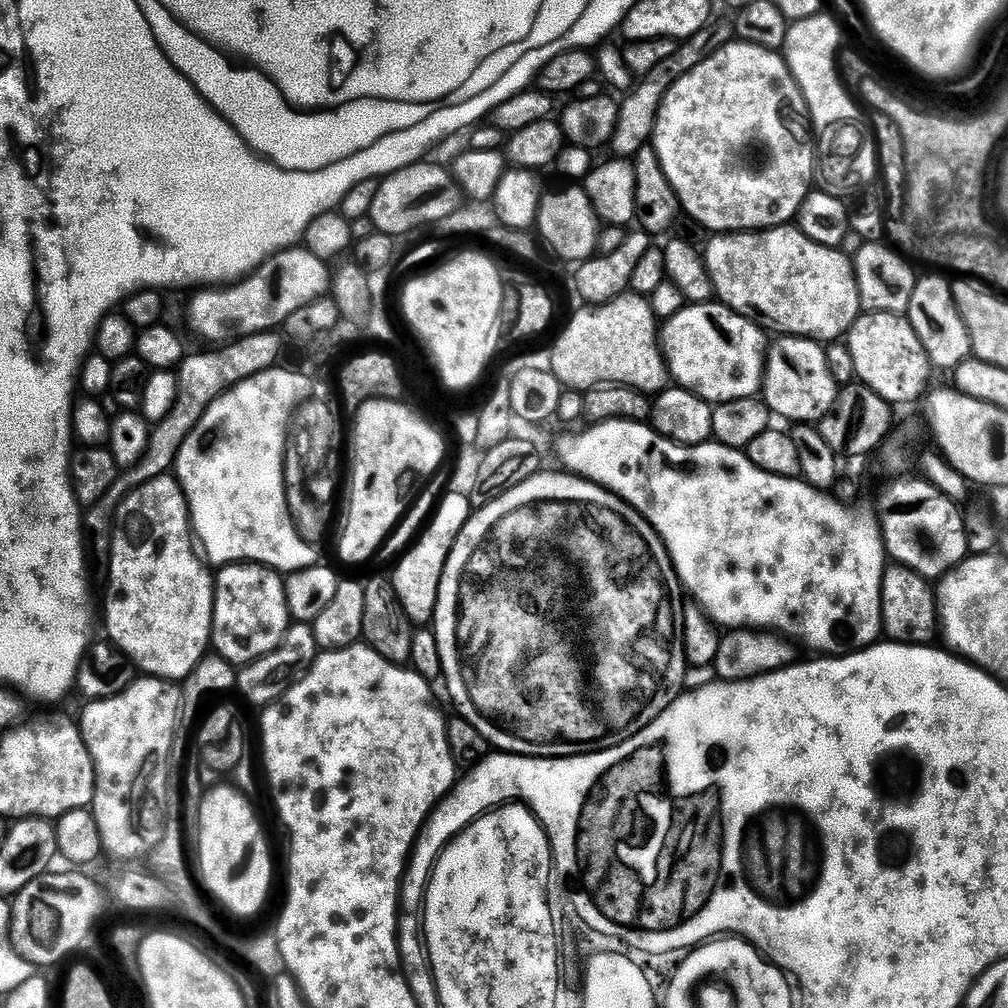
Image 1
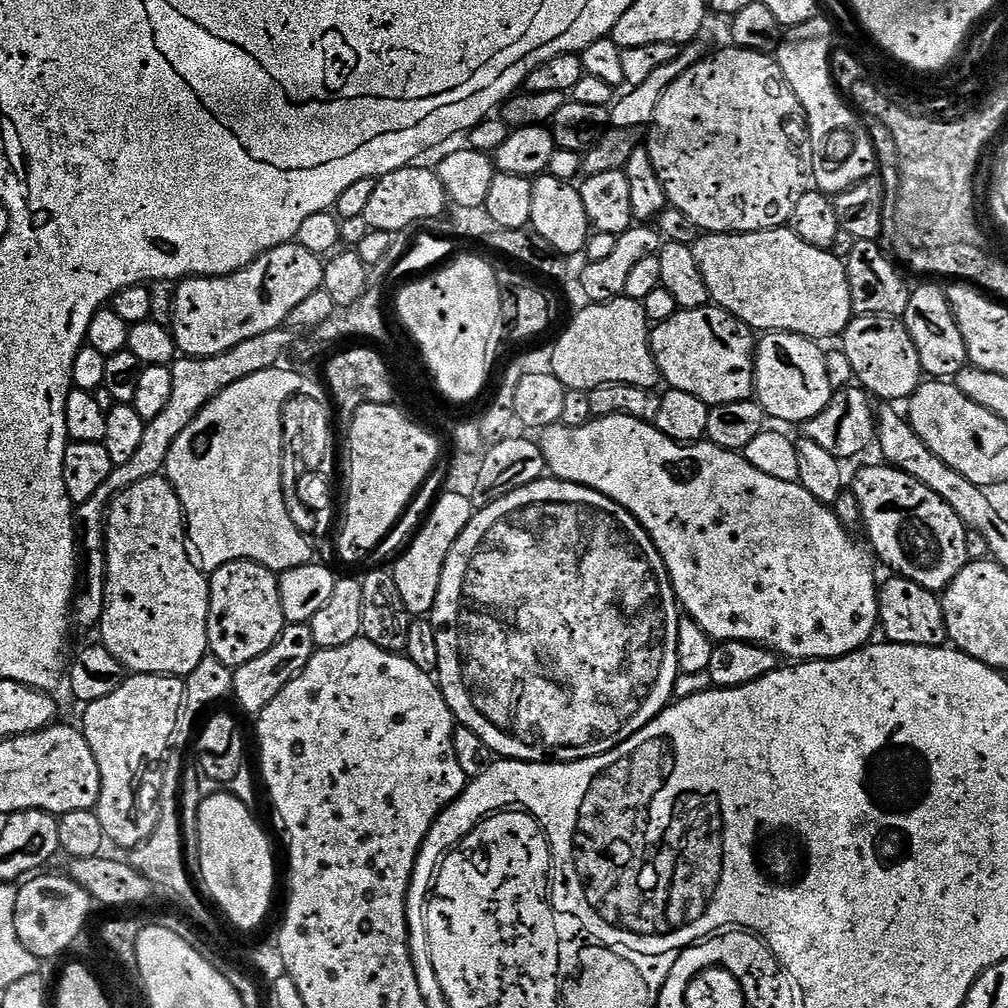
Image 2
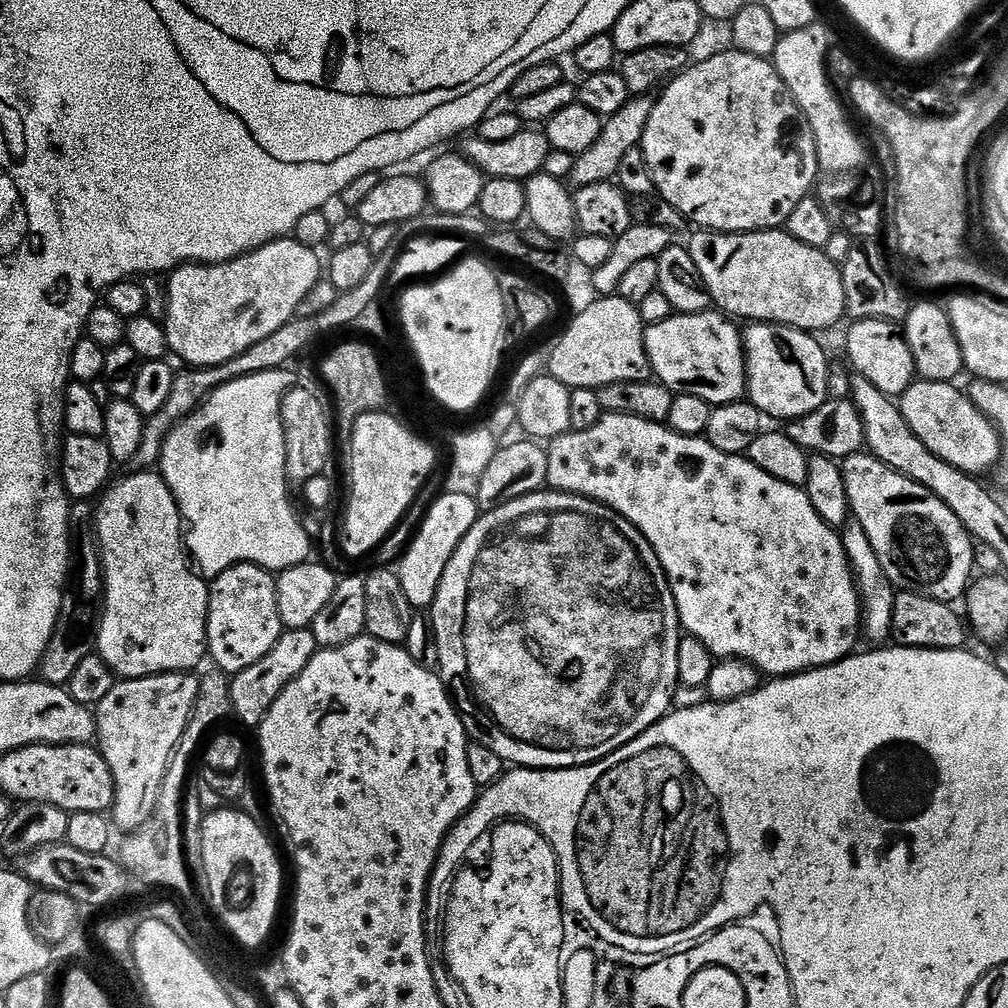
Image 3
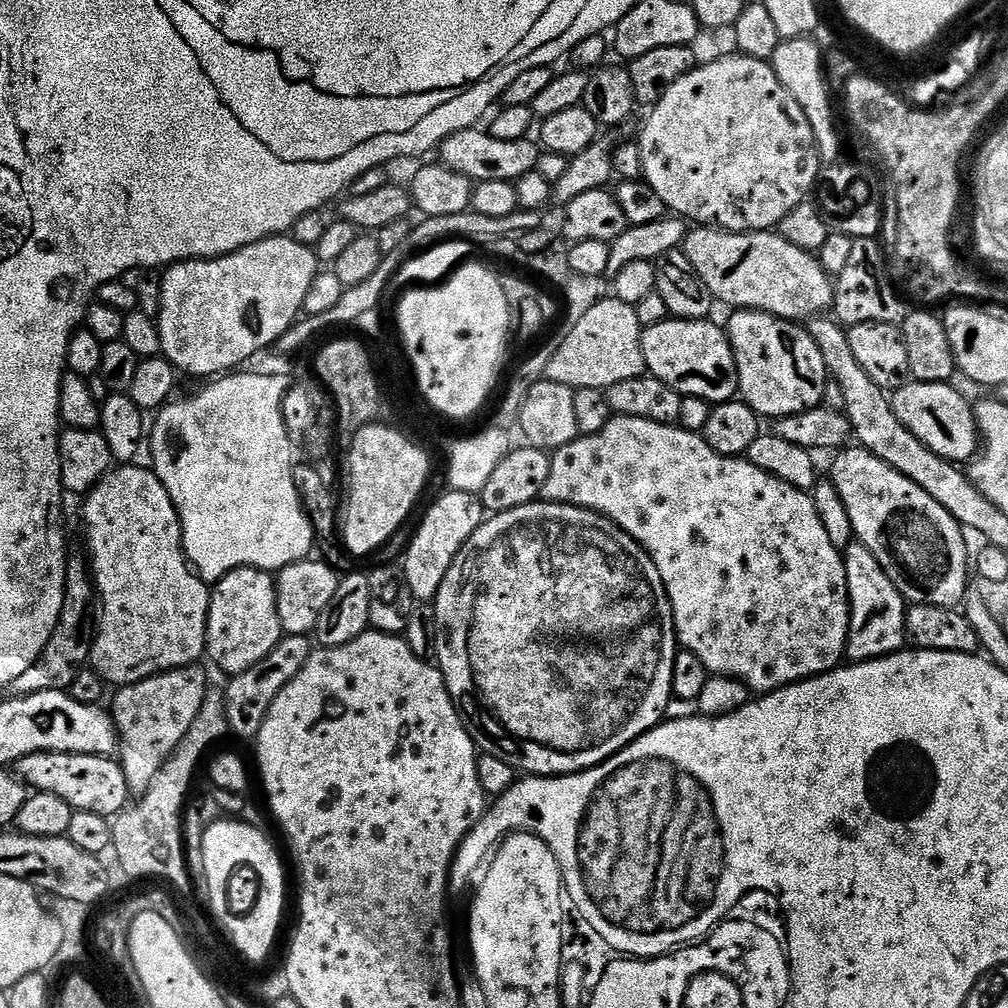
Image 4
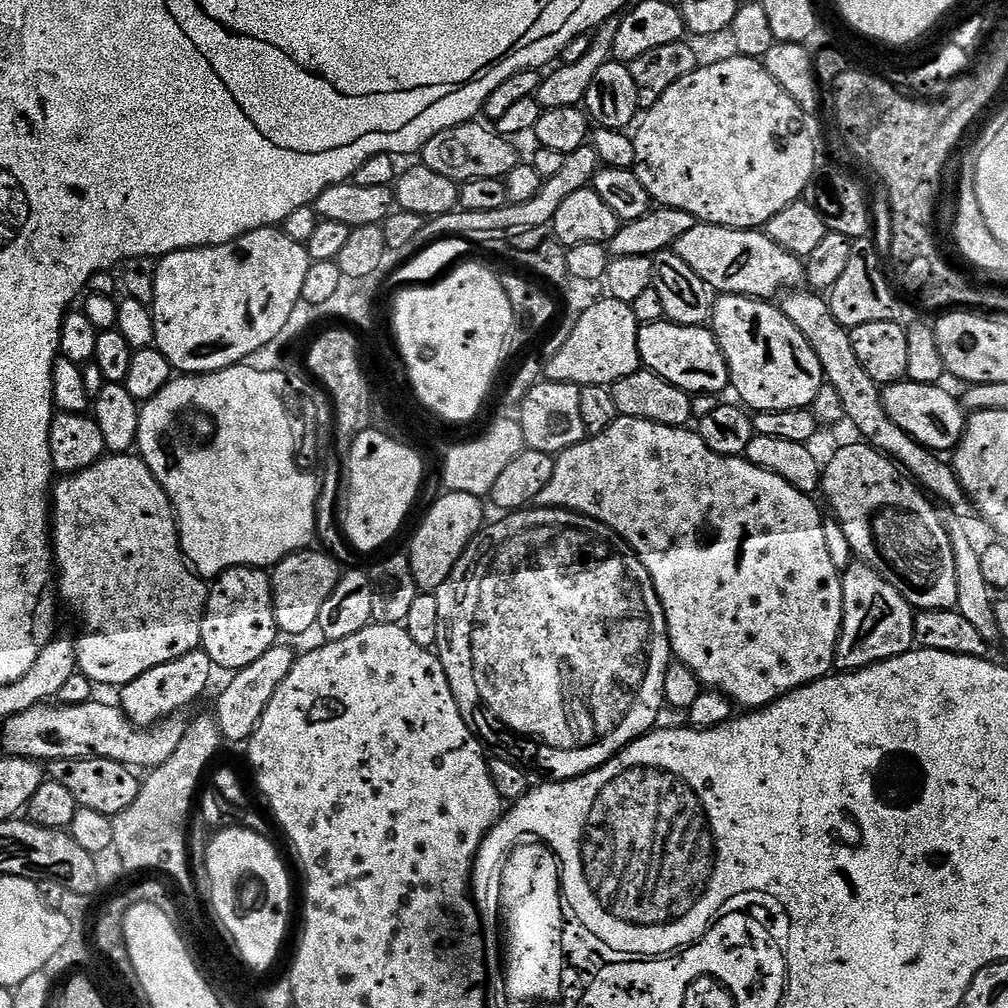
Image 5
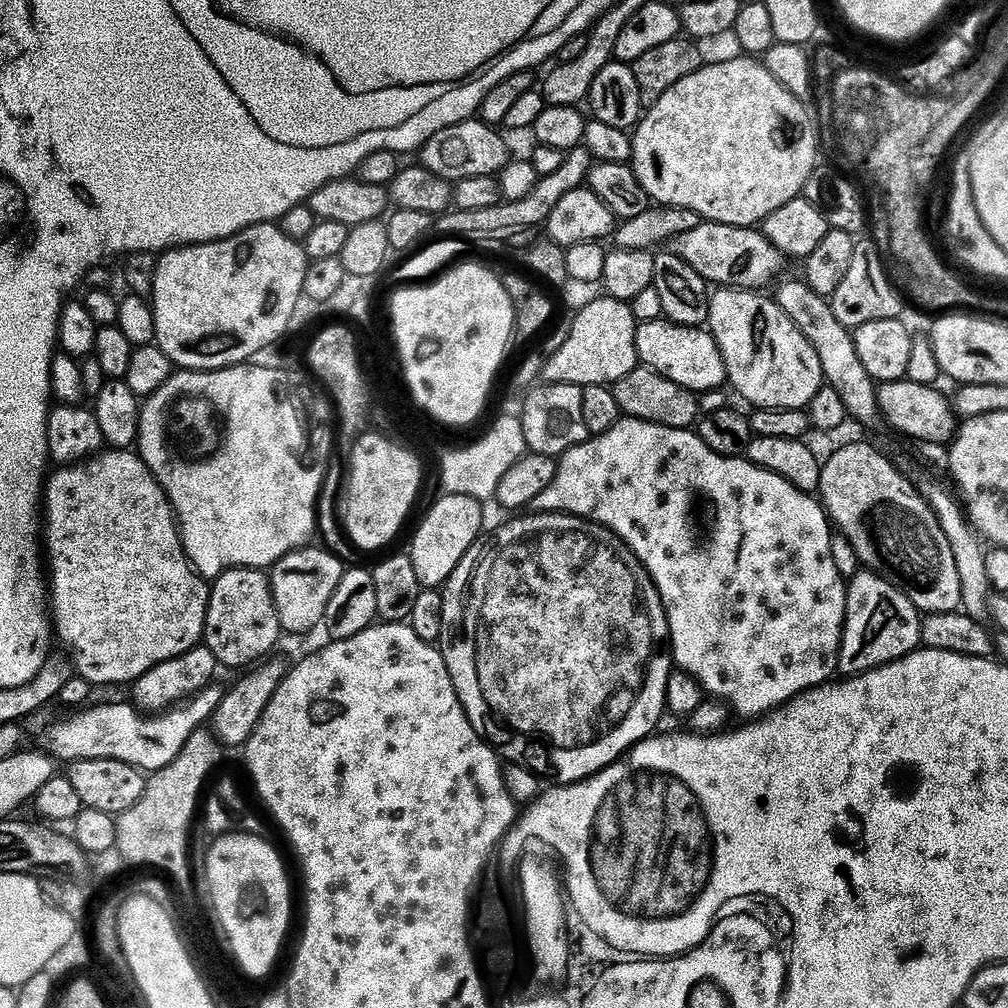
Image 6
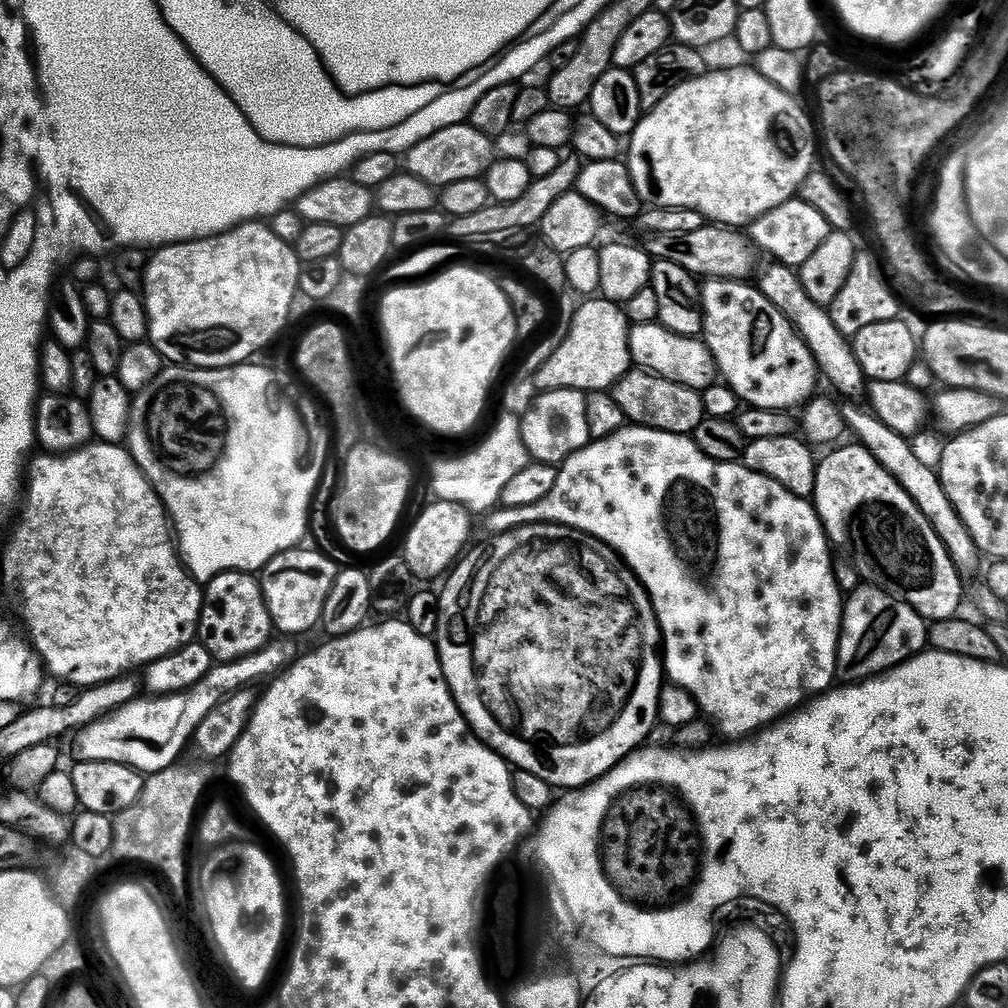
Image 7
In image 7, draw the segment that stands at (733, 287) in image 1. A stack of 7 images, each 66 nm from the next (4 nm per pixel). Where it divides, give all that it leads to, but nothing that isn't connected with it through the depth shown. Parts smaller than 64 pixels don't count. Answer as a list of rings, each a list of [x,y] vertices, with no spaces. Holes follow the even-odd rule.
[[[705,226],[698,230],[677,232],[652,232],[642,240],[642,247],[653,261],[678,262],[697,278],[747,281],[748,275],[752,272],[753,249],[749,241],[745,237],[744,241],[740,235],[737,229],[727,226]]]

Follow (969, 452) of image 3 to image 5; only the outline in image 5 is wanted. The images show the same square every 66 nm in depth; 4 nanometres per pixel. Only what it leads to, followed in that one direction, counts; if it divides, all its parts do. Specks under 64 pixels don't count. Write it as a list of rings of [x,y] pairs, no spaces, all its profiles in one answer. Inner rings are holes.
[[[907,378],[898,384],[887,385],[883,389],[886,414],[894,426],[906,430],[924,447],[937,454],[948,454],[959,448],[960,439],[964,437],[966,412],[961,401],[956,400],[940,384],[919,384]],[[949,451],[949,452],[948,452]],[[948,452],[948,453],[944,453]]]

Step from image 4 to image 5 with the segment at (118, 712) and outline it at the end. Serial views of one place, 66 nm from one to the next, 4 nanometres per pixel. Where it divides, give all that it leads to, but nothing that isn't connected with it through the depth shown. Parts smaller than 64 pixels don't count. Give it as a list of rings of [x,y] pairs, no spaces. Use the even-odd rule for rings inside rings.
[[[202,650],[191,652],[182,658],[174,658],[174,662],[166,662],[162,666],[154,666],[154,670],[146,670],[146,674],[134,678],[134,682],[123,685],[119,689],[119,707],[124,715],[138,728],[151,728],[159,725],[161,722],[180,714],[183,708],[190,707],[207,690],[208,683],[212,680],[212,672],[214,673],[212,659]]]

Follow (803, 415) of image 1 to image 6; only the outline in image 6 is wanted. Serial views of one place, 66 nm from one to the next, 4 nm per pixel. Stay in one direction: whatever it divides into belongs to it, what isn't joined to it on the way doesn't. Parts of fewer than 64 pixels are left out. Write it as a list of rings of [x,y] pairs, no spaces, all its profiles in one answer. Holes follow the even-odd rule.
[[[717,287],[711,293],[708,301],[708,322],[707,327],[710,329],[712,337],[716,340],[716,345],[720,347],[720,353],[724,359],[724,365],[728,371],[727,383],[733,384],[740,391],[740,396],[744,400],[749,400],[752,406],[756,408],[798,408],[807,409],[808,403],[814,398],[814,394],[818,394],[818,390],[825,387],[826,381],[822,374],[822,362],[818,362],[818,354],[814,354],[814,346],[810,346],[810,342],[802,334],[802,330],[798,330],[798,326],[794,322],[790,322],[790,318],[784,311],[777,306],[775,299],[768,300],[756,290],[745,290],[743,288],[725,288]]]

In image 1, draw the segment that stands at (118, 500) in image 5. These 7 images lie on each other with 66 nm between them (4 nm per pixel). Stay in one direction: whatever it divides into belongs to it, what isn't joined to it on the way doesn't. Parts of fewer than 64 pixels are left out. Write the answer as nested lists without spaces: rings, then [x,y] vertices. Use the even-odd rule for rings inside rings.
[[[175,475],[159,476],[142,486],[138,486],[138,490],[131,492],[122,502],[122,506],[118,506],[116,522],[112,529],[112,554],[106,565],[108,597],[104,600],[104,624],[108,627],[107,639],[115,644],[118,650],[122,650],[122,654],[126,654],[126,658],[130,658],[145,677],[169,682],[183,682],[192,673],[194,666],[198,666],[198,662],[209,655],[212,642],[212,615],[214,614],[216,585],[213,573],[211,571],[208,573],[208,571],[210,571],[209,565],[198,555],[198,548],[194,543],[192,522],[188,515],[188,500],[184,497],[184,491],[180,488],[180,482]]]

